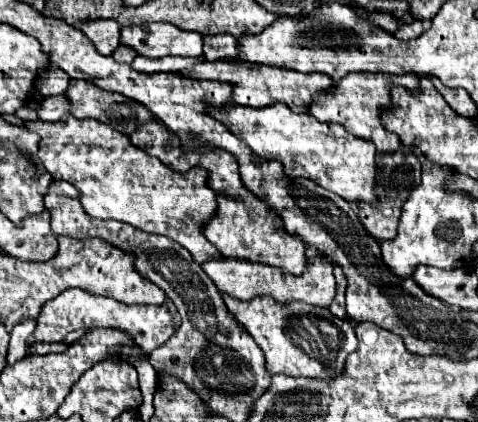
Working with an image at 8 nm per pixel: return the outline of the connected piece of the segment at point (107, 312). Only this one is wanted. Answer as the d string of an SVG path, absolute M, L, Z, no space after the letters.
M69 288L53 300L45 302L37 318L37 330L31 336L31 342L61 342L69 332L77 328L121 328L131 334L147 354L165 344L175 332L173 320L165 306L123 306L111 298L99 298L81 288Z

